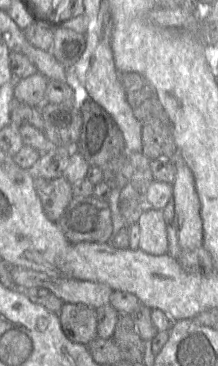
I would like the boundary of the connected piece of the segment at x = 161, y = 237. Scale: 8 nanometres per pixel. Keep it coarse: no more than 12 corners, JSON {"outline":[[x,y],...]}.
{"outline":[[146,209],[137,224],[140,250],[168,254],[163,210]]}

